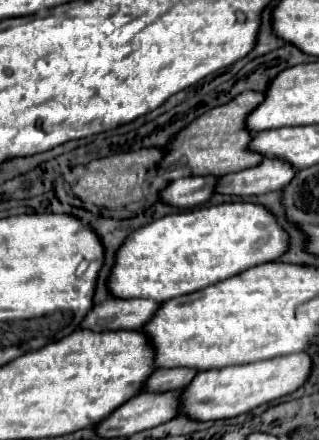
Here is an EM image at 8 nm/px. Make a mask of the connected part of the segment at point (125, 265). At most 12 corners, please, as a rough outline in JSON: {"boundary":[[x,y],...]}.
{"boundary":[[259,203],[133,231],[109,289],[173,299],[277,261],[289,233]]}

